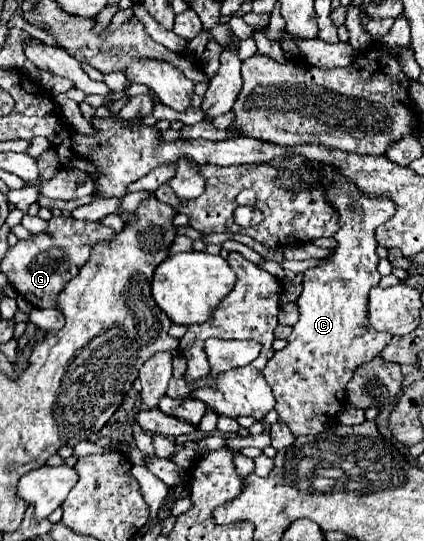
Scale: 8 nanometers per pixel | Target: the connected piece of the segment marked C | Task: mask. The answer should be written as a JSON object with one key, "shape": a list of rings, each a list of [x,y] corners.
{"shape":[[[320,164],[320,170],[334,180],[326,188],[326,198],[340,214],[340,230],[334,234],[338,248],[332,250],[326,264],[304,272],[304,288],[296,302],[300,320],[286,338],[286,348],[274,352],[262,372],[276,398],[278,422],[284,422],[294,436],[316,436],[334,424],[336,414],[344,408],[344,390],[354,370],[376,358],[392,340],[392,334],[368,328],[368,292],[382,278],[376,270],[374,230],[394,216],[394,204],[392,200],[364,196],[336,168]]]}

